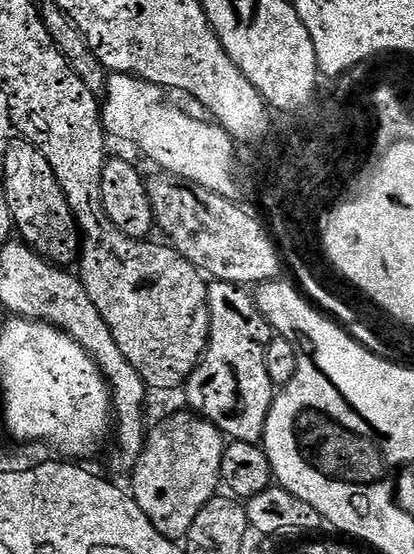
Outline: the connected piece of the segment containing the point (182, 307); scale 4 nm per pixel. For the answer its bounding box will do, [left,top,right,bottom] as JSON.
[79,220,212,391]

